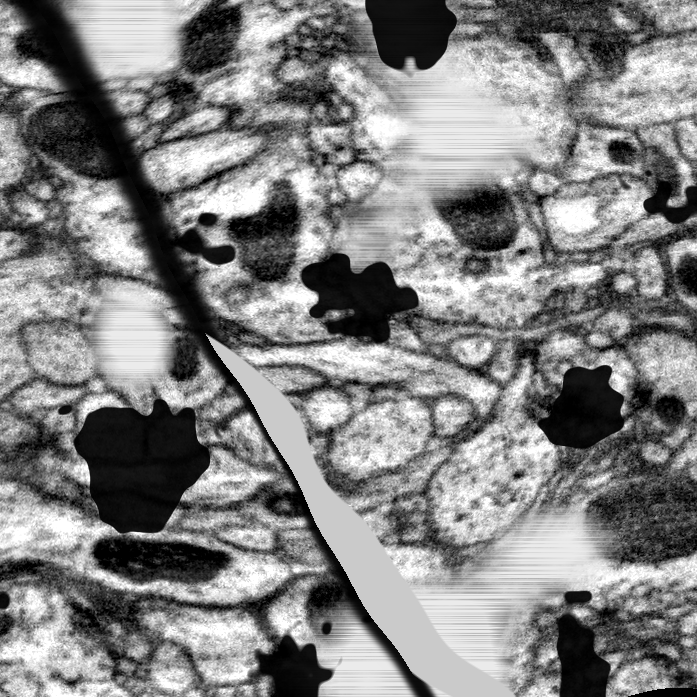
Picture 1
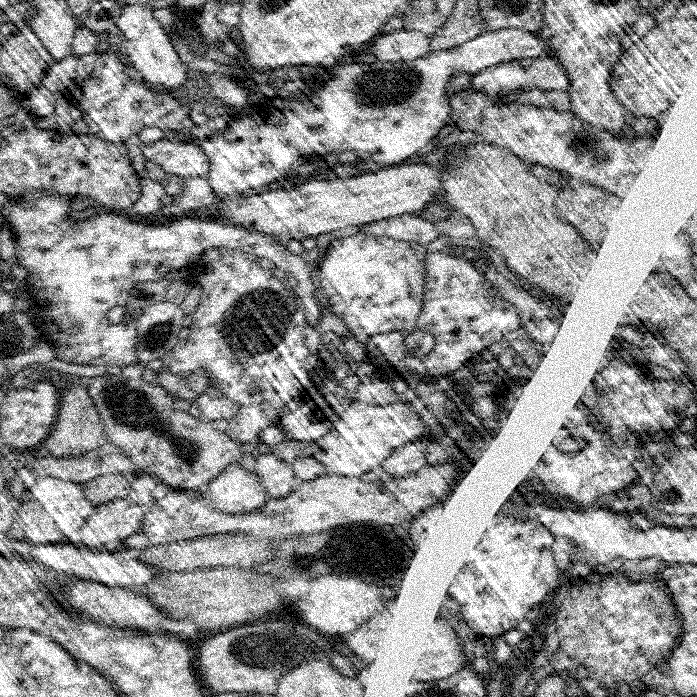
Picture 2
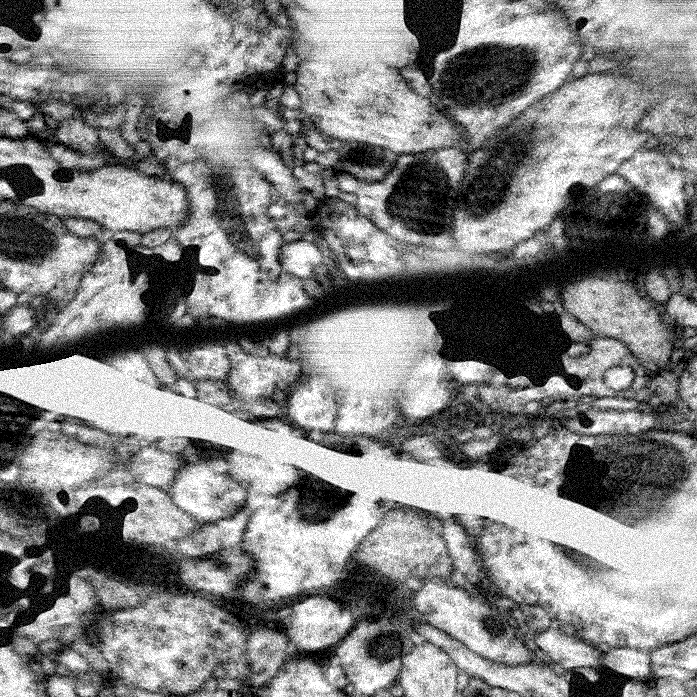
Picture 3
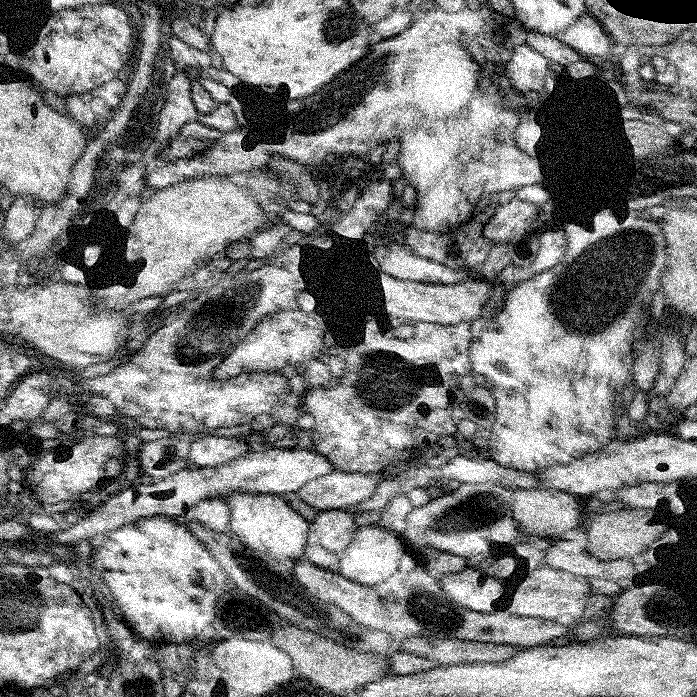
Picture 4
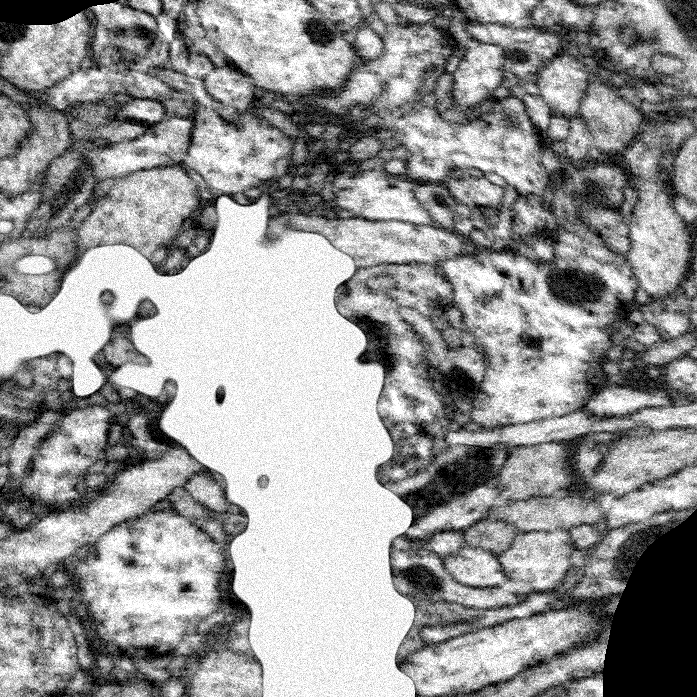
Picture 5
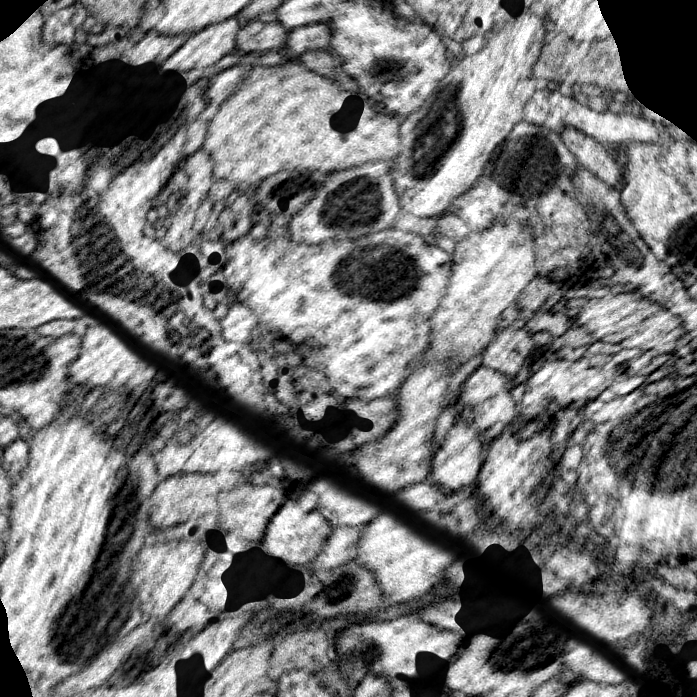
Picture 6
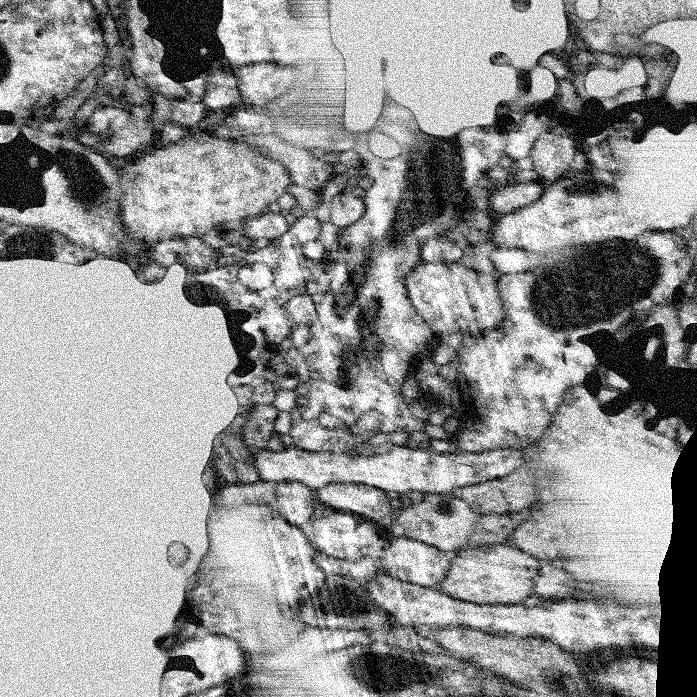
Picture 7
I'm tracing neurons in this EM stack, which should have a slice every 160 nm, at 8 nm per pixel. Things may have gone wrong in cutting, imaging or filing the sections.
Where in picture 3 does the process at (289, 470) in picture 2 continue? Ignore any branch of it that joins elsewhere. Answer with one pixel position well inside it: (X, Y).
(315, 407)

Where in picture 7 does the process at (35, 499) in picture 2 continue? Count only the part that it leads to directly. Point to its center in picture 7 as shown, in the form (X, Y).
(495, 575)

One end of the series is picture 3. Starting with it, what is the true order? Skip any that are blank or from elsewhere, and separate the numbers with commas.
3, 6, 7, 1, 4, 5, 2

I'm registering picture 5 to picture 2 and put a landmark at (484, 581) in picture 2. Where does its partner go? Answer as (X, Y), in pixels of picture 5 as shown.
(166, 601)

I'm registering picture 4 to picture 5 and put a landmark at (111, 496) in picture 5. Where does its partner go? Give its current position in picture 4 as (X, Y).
(117, 507)

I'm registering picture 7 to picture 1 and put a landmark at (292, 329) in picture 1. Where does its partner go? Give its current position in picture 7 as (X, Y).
(324, 441)

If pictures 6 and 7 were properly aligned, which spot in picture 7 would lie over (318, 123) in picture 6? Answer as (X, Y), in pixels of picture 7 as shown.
(205, 180)

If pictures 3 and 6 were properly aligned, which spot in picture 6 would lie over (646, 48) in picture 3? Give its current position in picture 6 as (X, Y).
(501, 32)

